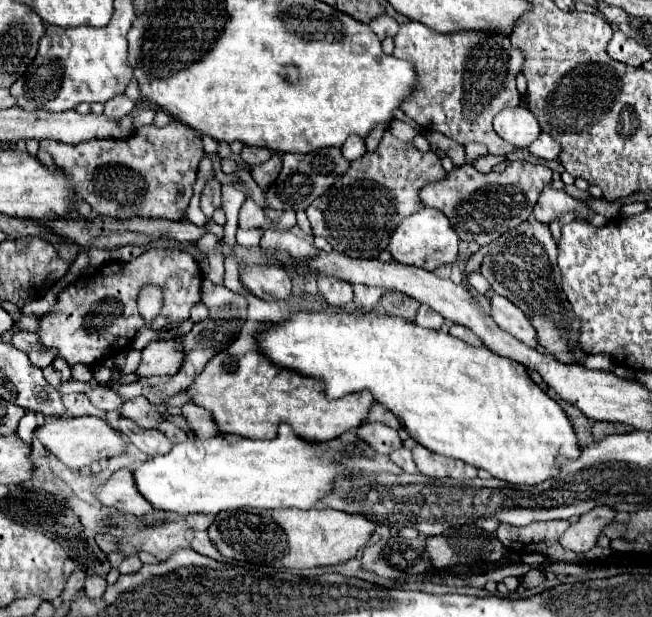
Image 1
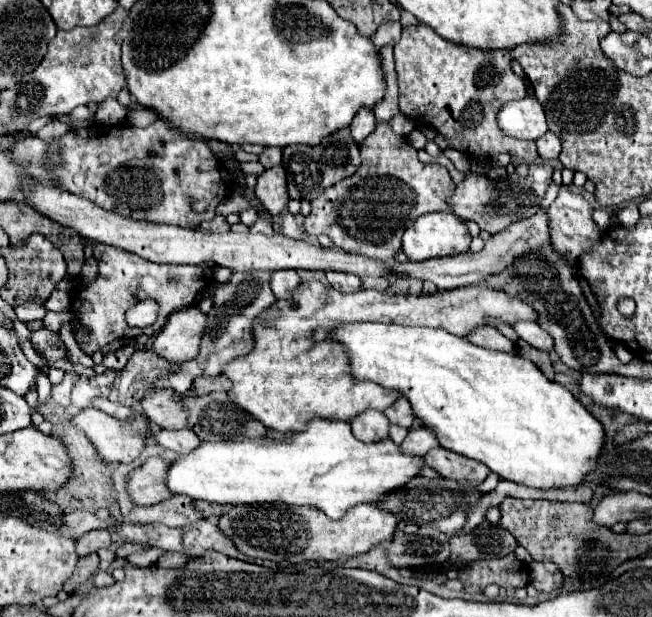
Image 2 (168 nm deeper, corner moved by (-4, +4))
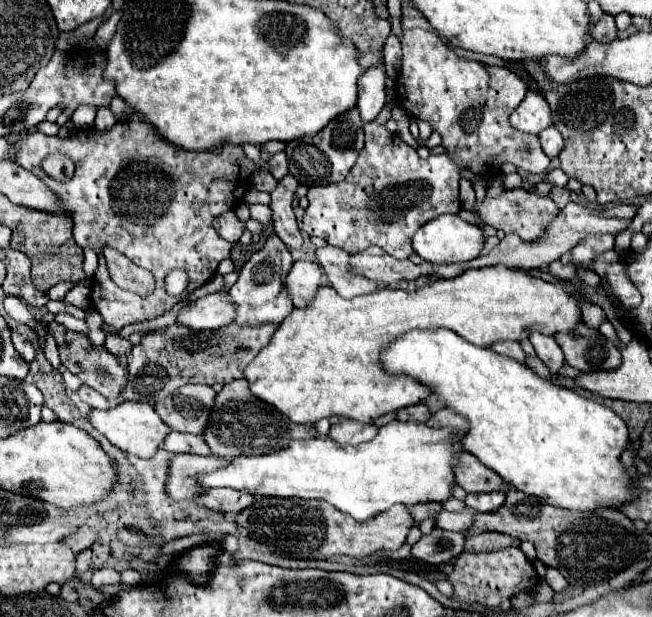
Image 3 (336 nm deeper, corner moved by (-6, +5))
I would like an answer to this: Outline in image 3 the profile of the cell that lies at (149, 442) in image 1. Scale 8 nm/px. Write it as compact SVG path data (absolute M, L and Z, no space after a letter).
M83 385L77 393L79 393L79 397L81 397L89 407L93 407L93 409L101 409L101 411L111 409L109 401L107 401L101 393L97 393L95 389L91 389L91 387L87 387L87 385Z

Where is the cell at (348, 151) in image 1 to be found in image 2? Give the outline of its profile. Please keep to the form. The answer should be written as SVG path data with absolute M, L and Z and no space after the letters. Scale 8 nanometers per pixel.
M361 108L361 110L357 112L357 118L353 118L353 122L351 122L351 134L353 134L355 142L361 142L363 138L367 138L373 130L375 130L373 110Z

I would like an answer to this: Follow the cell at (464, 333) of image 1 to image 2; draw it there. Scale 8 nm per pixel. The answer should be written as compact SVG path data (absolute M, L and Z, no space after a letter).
M485 326L485 328L477 328L475 332L471 332L467 336L469 342L483 346L487 350L501 350L501 352L515 352L515 344L511 340L507 340L499 330Z

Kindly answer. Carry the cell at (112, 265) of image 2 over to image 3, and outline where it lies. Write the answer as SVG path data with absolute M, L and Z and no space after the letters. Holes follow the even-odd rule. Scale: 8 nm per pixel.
M119 121L111 131L99 133L99 129L89 127L83 129L71 137L49 137L39 131L29 133L21 137L17 143L17 153L13 161L21 165L23 169L29 169L35 173L41 181L45 181L59 197L63 197L65 209L73 213L75 221L75 241L81 247L89 247L99 255L99 269L95 271L93 277L93 287L91 287L91 303L103 317L107 325L111 325L115 331L121 331L129 323L141 323L141 321L151 321L165 311L171 311L177 303L189 297L191 291L199 289L207 281L211 281L217 273L217 265L231 255L231 243L221 239L217 231L213 229L213 219L229 209L235 209L237 203L243 199L247 189L251 187L251 173L257 169L257 165L247 159L241 151L241 147L235 147L227 143L221 153L213 151L187 151L181 147L171 145L163 137L157 135L157 131L149 123L135 123L135 121ZM49 153L65 153L73 159L75 163L75 177L67 183L53 181L41 171L41 161ZM105 247L113 247L115 251L123 253L129 257L135 265L147 269L155 277L155 291L141 297L131 291L119 289L107 271L105 257L101 255ZM171 269L185 269L189 273L189 287L183 295L171 297L163 289L163 279Z

